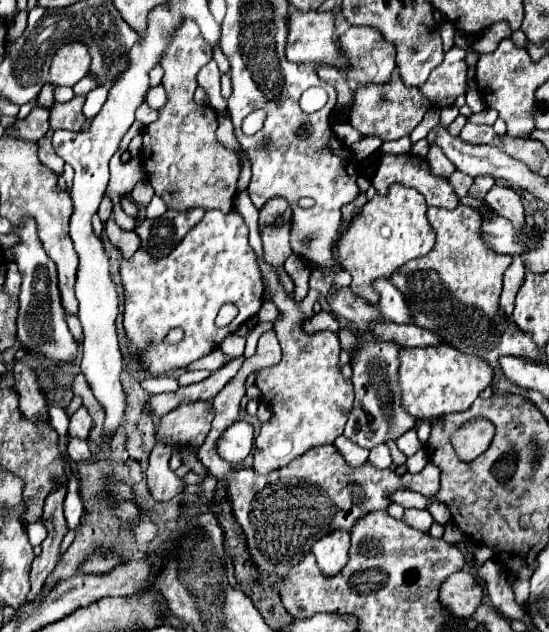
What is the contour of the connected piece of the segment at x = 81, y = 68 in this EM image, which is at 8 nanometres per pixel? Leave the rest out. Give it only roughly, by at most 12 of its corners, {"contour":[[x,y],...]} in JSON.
{"contour":[[65,43],[53,57],[49,83],[73,87],[91,65],[85,43]]}

